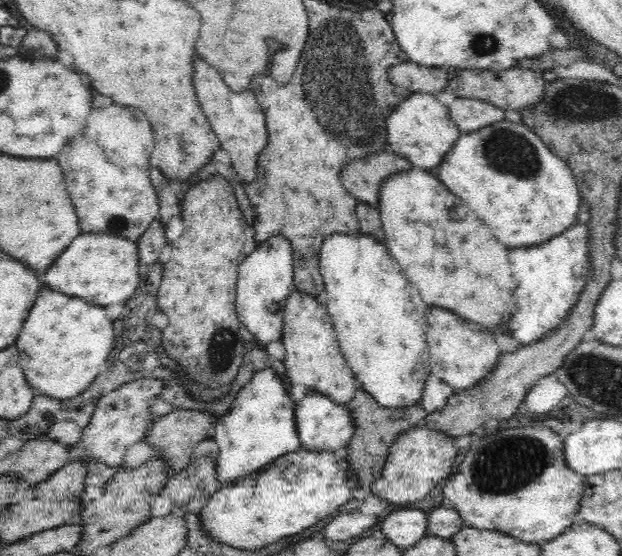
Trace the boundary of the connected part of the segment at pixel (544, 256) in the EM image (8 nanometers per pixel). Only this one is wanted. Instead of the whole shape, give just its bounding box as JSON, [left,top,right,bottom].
[510,224,591,345]

